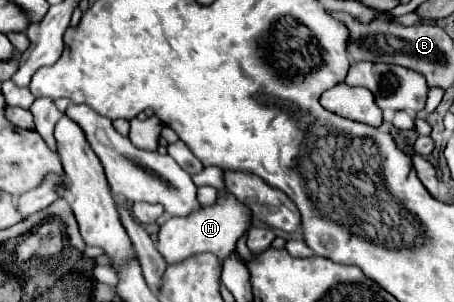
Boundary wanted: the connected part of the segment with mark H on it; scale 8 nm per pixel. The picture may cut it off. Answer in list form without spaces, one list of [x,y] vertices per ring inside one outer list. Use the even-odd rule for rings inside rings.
[[[231,193],[217,197],[213,205],[199,207],[197,211],[185,217],[171,217],[159,231],[157,249],[163,253],[167,263],[179,263],[197,253],[213,253],[223,265],[225,257],[235,251],[237,241],[245,235],[245,231],[253,225],[253,213],[247,205],[237,201]]]

